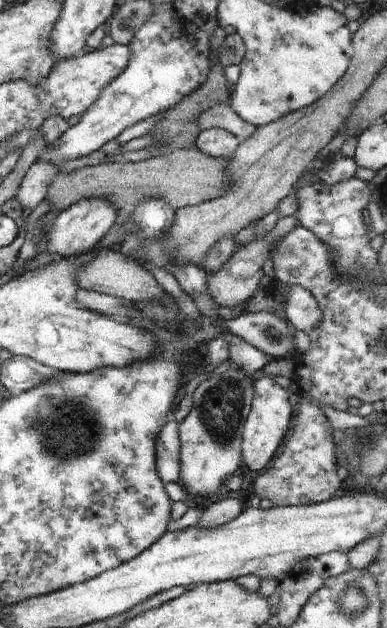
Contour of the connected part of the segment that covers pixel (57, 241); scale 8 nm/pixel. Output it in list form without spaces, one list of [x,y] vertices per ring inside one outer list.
[[[96,196],[95,198],[82,198],[74,202],[68,209],[51,221],[51,230],[47,235],[48,250],[56,260],[77,256],[82,252],[90,252],[95,245],[113,229],[118,209],[108,202],[108,198]]]

